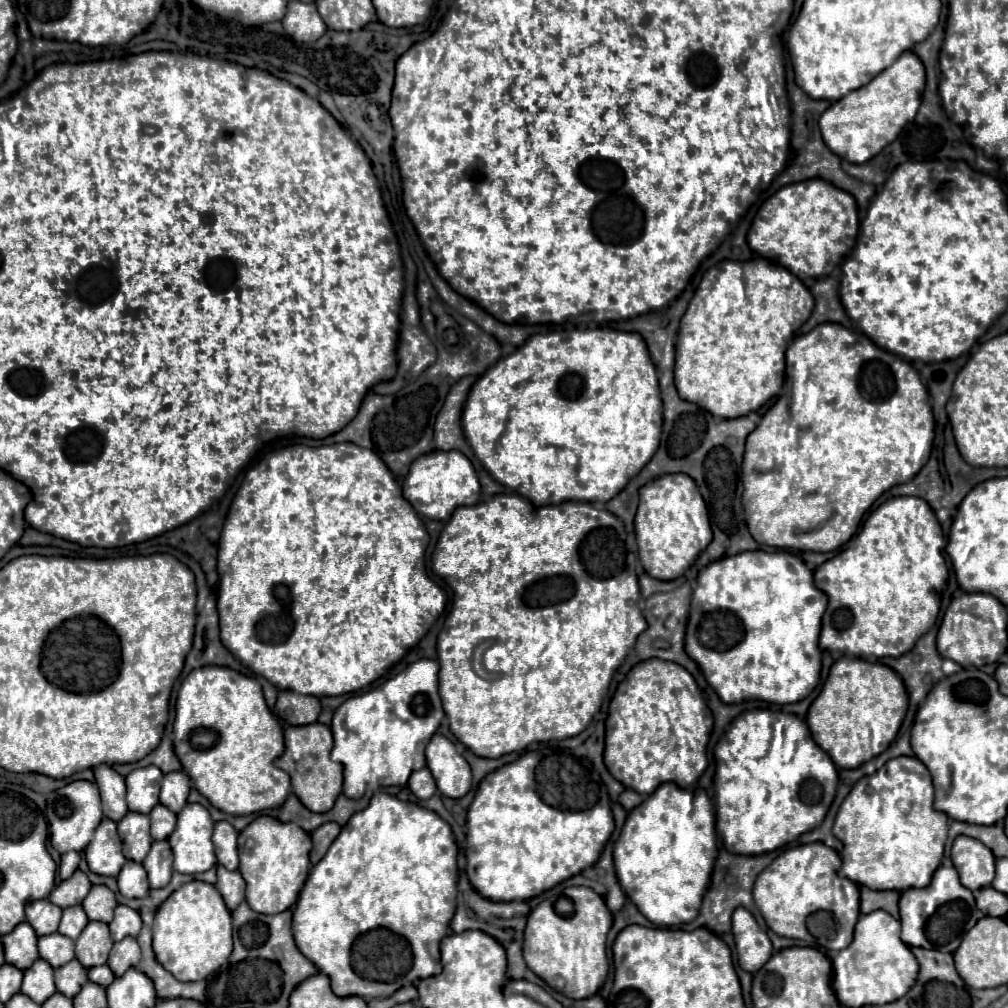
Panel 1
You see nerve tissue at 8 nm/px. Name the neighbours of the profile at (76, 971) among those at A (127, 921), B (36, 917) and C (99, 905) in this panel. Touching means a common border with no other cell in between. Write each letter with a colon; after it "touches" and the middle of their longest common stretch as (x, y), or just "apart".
A: apart
B: apart
C: apart

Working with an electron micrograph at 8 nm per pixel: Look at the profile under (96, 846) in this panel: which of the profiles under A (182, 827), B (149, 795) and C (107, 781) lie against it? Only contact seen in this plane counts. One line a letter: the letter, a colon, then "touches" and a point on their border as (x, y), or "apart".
A: apart
B: apart
C: touches (110, 818)

